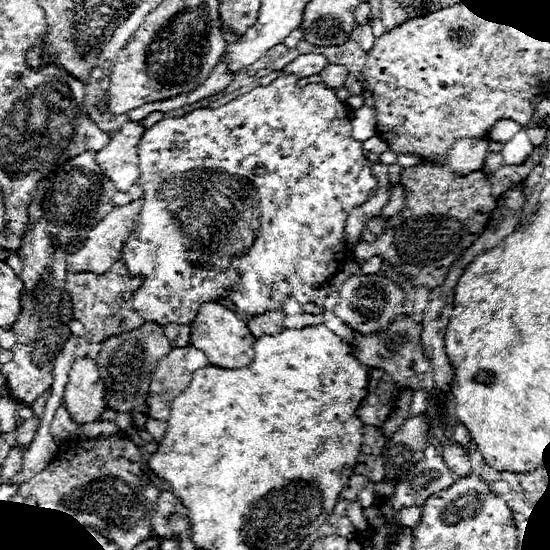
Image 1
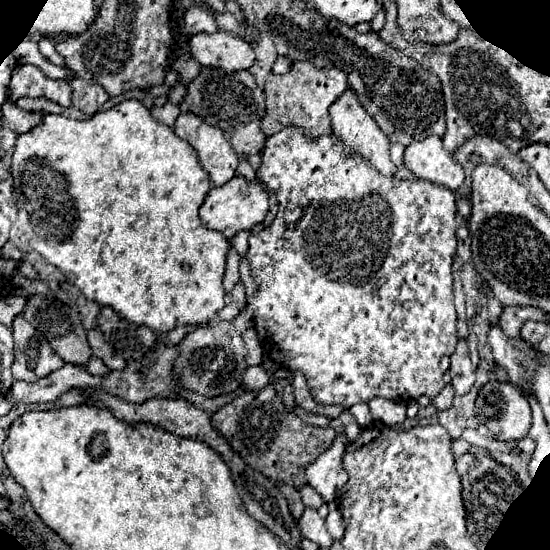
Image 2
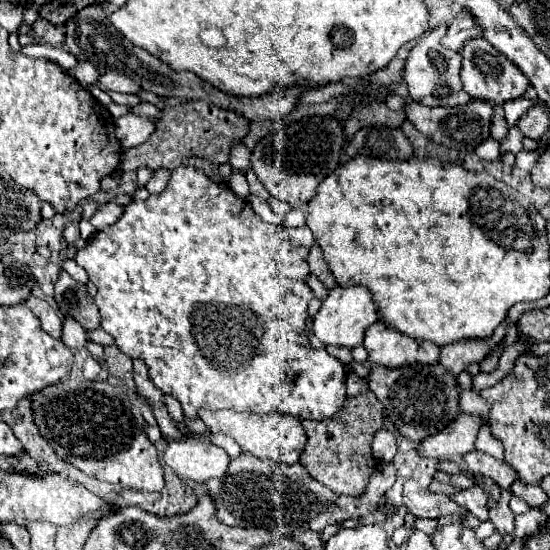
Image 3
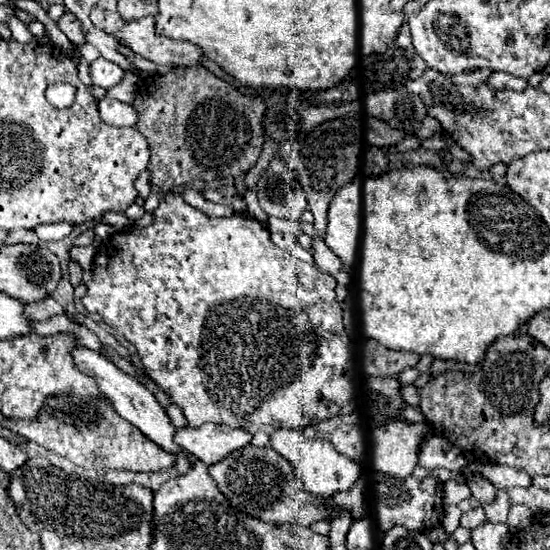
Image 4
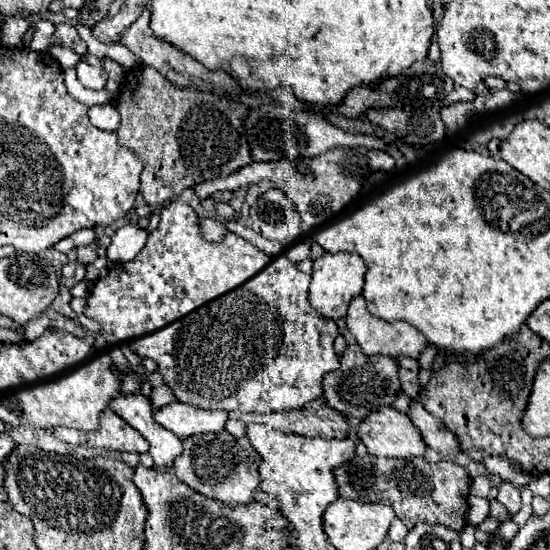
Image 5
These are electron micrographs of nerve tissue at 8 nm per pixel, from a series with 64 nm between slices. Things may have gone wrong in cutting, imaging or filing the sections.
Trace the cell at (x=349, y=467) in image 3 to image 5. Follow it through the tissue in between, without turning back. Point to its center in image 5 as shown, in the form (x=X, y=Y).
(x=320, y=419)

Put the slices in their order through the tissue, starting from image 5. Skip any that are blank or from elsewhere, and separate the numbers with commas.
5, 4, 1, 2, 3

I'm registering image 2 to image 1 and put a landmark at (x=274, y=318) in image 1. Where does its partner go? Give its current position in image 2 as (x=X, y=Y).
(x=238, y=262)

